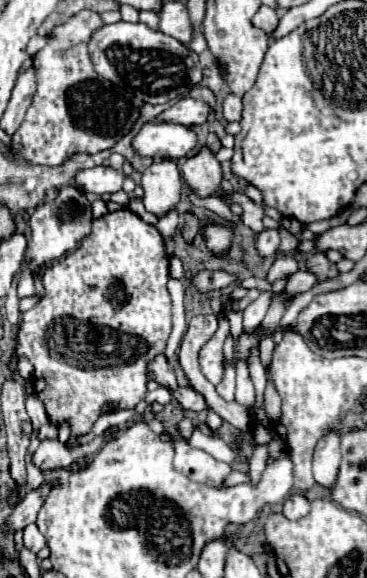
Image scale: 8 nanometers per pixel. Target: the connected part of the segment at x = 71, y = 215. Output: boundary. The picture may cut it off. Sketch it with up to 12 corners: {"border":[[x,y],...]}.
{"border":[[73,185],[31,215],[19,297],[33,273],[91,231],[91,203]]}

